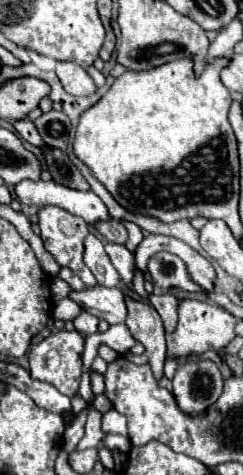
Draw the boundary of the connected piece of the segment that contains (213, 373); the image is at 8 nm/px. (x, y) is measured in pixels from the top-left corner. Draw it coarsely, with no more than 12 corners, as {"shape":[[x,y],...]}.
{"shape":[[213,360],[185,362],[173,394],[185,414],[215,404],[223,376]]}

